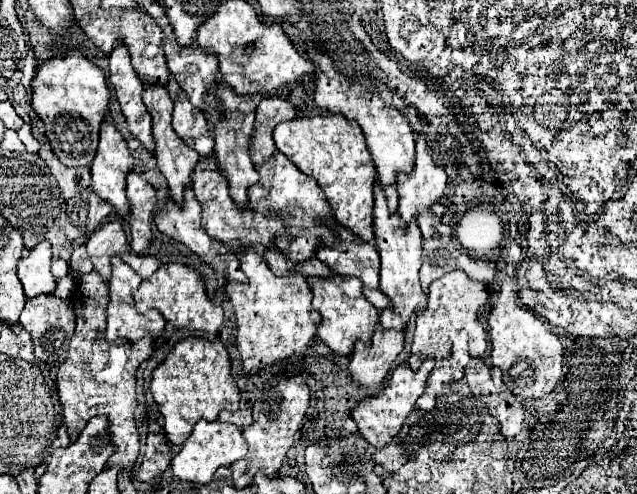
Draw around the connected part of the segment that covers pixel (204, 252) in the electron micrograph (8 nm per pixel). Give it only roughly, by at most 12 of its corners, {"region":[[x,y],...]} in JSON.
{"region":[[186,190],[184,208],[168,200],[156,226],[212,264],[212,238],[200,204]]}

